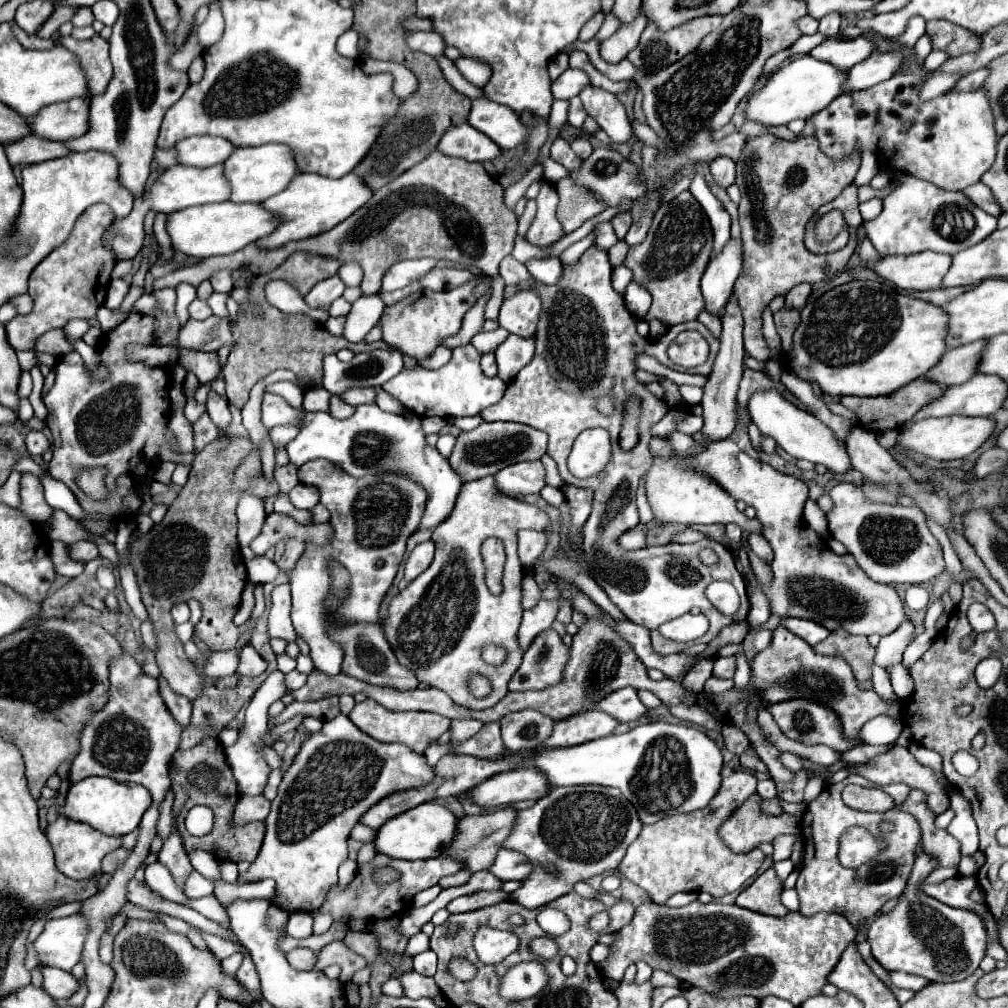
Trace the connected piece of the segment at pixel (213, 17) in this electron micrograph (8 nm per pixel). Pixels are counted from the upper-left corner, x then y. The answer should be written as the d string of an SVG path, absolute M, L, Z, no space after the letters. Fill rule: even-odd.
M213 2L209 6L209 16L207 20L197 28L197 38L203 50L207 50L209 46L213 46L213 42L217 42L223 34L223 16L219 10L219 4Z

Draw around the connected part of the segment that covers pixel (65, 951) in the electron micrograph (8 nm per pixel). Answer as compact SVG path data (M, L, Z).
M79 914L49 920L33 944L39 966L53 966L69 972L81 958L85 932L87 922Z

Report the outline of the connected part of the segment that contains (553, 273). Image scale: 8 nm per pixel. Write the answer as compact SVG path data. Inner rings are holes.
M549 258L549 260L529 260L527 270L533 274L533 278L541 284L557 284L563 274L563 264L559 258Z

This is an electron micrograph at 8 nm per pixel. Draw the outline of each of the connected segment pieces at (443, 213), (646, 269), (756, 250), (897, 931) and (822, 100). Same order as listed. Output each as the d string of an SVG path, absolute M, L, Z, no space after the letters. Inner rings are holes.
M435 150L429 154L429 158L425 158L425 162L419 162L413 166L413 170L407 170L401 174L401 178L389 182L389 186L377 190L365 206L361 206L333 230L303 242L285 244L283 248L271 252L249 244L237 254L207 258L197 266L179 268L163 278L157 278L153 282L153 292L175 288L181 282L197 288L213 274L213 270L221 268L249 268L255 274L265 274L275 270L295 250L309 250L313 254L337 258L339 262L359 262L365 270L361 284L363 292L379 292L381 278L391 264L423 256L451 260L463 266L477 266L493 282L499 276L499 262L511 254L515 238L517 216L503 204L503 186L485 172L483 164L467 162L463 158L449 158Z
M681 192L677 198L665 200L659 206L647 238L641 244L629 248L623 262L633 272L633 282L641 284L653 296L647 322L651 318L669 324L689 322L695 320L701 310L705 310L699 280L709 262L711 242L713 234L709 220L691 192Z
M769 132L749 138L745 148L741 150L741 156L737 160L737 186L741 190L741 204L739 204L739 224L743 234L743 264L745 264L745 276L735 282L735 296L739 300L745 328L743 328L743 340L745 340L745 352L753 356L759 362L771 360L771 350L761 334L761 312L775 296L785 296L793 286L807 282L815 284L825 278L835 276L841 272L855 246L857 246L857 230L849 228L849 242L843 250L833 254L813 254L805 248L805 226L811 220L811 216L827 202L835 200L843 188L853 184L855 174L859 170L861 152L855 148L853 154L847 154L841 160L829 158L825 152L821 152L819 142L815 136L799 136L797 140L781 140Z
M921 852L919 858L913 864L911 876L907 880L907 886L905 886L897 906L887 914L879 914L873 920L873 924L869 926L869 932L867 932L867 942L871 944L873 958L887 972L901 970L901 972L907 972L907 974L923 976L929 982L959 982L959 980L969 978L979 968L979 962L985 956L987 930L983 926L983 920L977 914L969 912L969 910L959 910L959 908L945 906L939 900L923 894L923 890L919 886L925 880L925 874L931 874L933 868L935 868L935 860L931 856L927 856L925 852Z
M809 54L781 66L773 74L767 76L765 84L747 98L747 106L743 110L745 120L759 122L765 128L789 124L795 118L807 120L809 116L821 112L829 102L833 102L841 94L841 82L845 80L845 72L839 72L827 62L815 60Z

